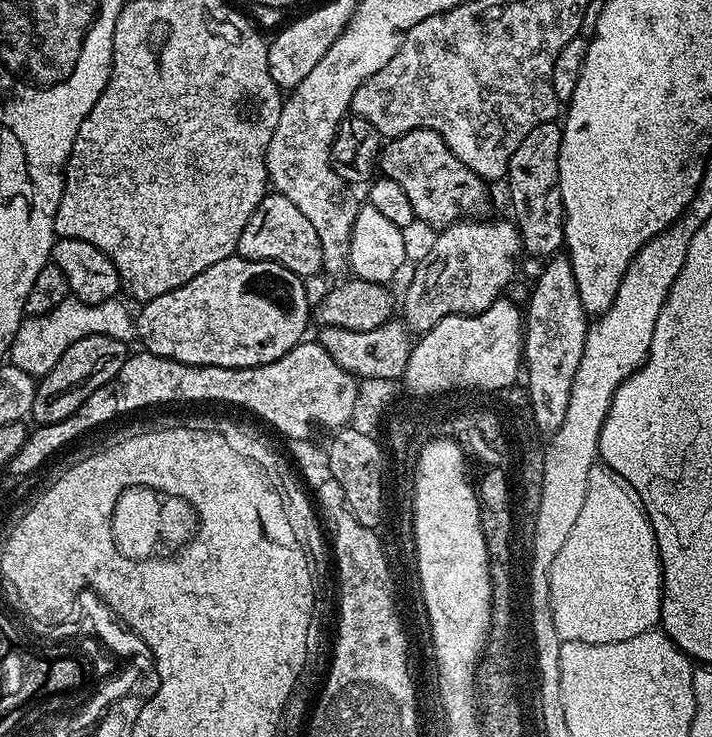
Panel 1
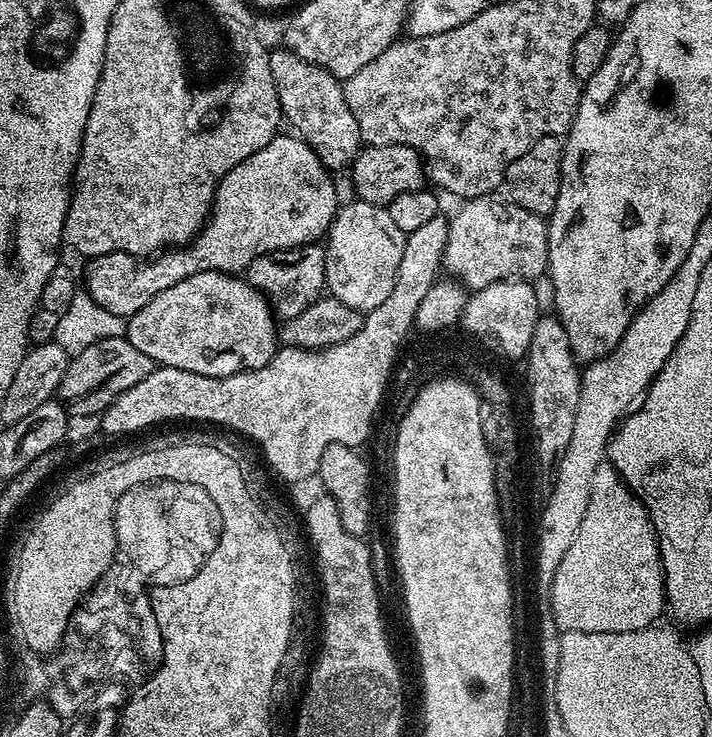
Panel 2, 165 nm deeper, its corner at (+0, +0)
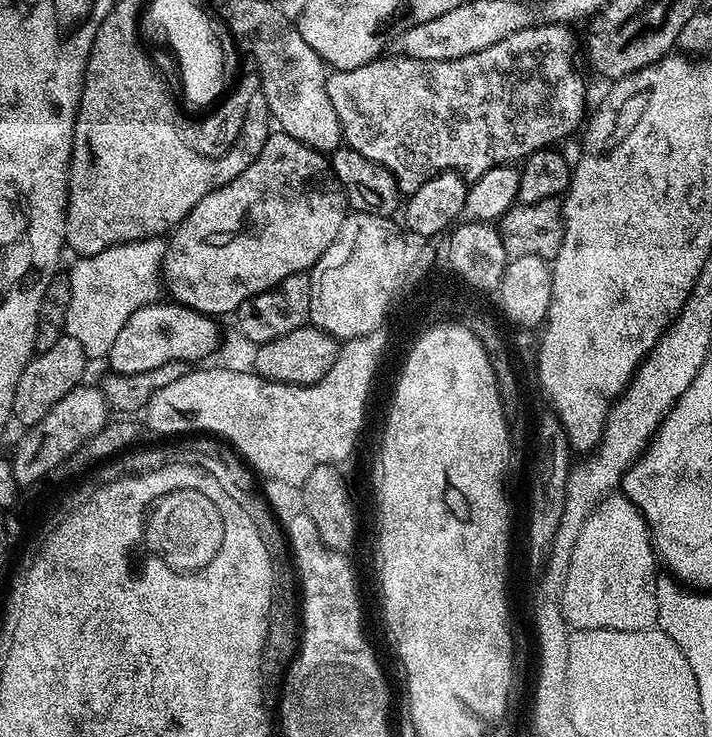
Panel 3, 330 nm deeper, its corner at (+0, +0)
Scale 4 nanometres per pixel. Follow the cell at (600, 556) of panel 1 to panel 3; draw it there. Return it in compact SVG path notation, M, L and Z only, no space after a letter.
M608 494L596 505L586 518L578 538L574 542L574 554L564 574L564 585L560 587L560 613L571 629L582 630L646 630L656 624L658 598L656 578L658 575L658 553L648 531L644 515L636 503L623 494Z

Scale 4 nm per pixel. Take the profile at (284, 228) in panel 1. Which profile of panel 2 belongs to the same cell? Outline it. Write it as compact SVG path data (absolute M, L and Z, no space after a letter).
M319 243L303 244L301 248L286 248L282 252L270 252L267 256L254 258L254 262L250 262L250 266L246 269L248 283L253 284L266 297L273 313L284 322L298 318L298 314L302 314L302 310L306 310L306 306L310 306L325 295L325 278L326 258L324 257L324 248Z

